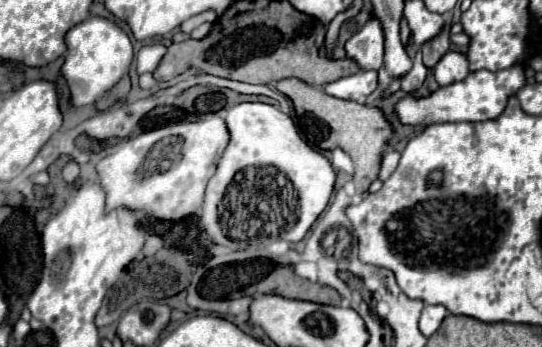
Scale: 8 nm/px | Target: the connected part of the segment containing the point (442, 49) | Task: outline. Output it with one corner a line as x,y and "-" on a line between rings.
449,26
443,28
443,32
439,36
435,36
433,40
425,42
421,46
421,52
423,52
423,64
431,70
435,68
435,64
443,58
443,54
449,50
451,42
449,42

